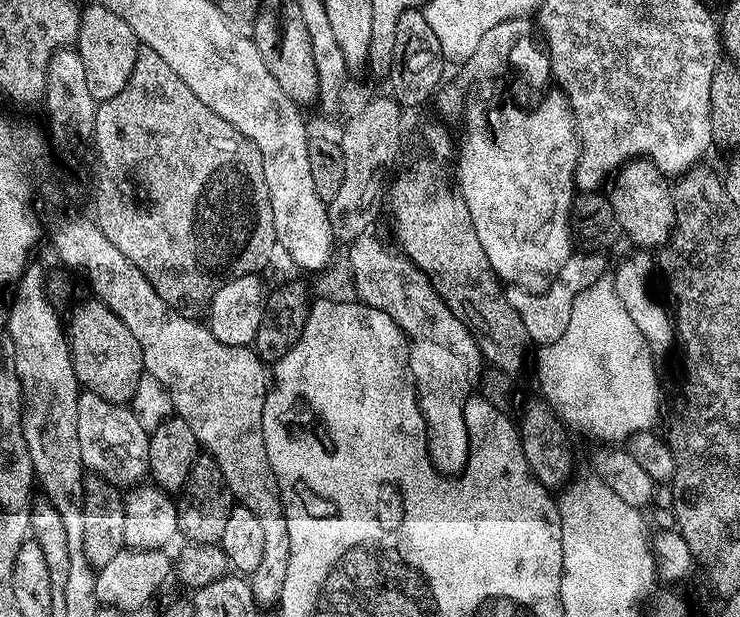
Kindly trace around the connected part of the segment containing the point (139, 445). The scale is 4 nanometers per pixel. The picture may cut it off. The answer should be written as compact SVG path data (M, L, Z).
M81 391L78 398L78 446L89 473L110 481L121 490L139 485L149 475L149 435L149 429L144 428L138 418L134 418L131 407L111 404L104 398L98 398L98 394Z

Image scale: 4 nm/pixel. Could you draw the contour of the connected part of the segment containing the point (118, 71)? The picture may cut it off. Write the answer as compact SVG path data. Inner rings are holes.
M88 2L88 5L80 8L80 25L74 47L82 58L82 66L86 66L86 78L92 85L92 96L99 102L109 100L118 94L118 90L122 90L142 45L136 39L134 30L130 30L130 26L126 26L126 22L122 22L114 10L106 10L106 6Z

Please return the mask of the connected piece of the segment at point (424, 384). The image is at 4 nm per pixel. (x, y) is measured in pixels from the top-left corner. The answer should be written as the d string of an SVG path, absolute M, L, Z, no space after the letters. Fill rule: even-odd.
M412 340L407 345L407 352L408 372L412 375L410 384L422 421L428 460L440 475L455 478L467 468L470 459L468 423L464 417L464 407L473 391L472 376L468 373L470 365L462 362L454 350L438 346L438 342Z

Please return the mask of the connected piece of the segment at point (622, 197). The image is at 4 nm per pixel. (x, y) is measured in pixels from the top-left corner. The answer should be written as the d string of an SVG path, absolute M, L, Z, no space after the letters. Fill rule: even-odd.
M631 160L611 181L610 199L614 214L618 214L621 233L636 243L640 250L659 250L672 237L676 226L676 211L672 201L672 190L669 177L665 176L651 160ZM616 180L616 181L615 181ZM613 183L613 184L612 184Z

